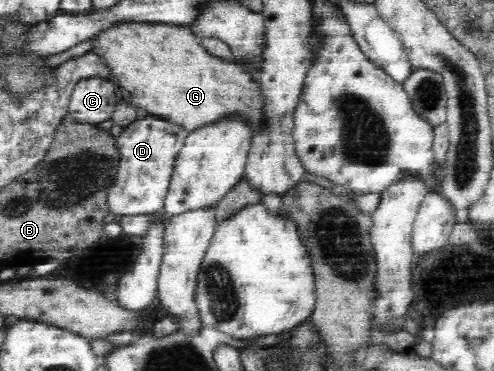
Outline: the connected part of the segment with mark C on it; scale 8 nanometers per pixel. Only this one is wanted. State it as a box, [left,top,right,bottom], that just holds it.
[67,78,116,125]

